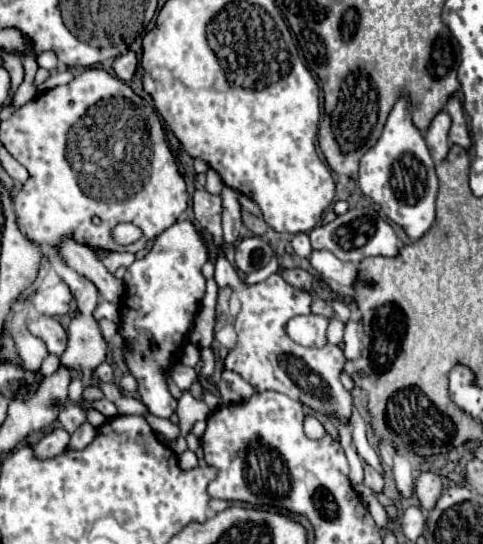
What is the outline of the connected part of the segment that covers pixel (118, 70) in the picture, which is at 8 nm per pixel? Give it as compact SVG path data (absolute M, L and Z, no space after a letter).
M127 51L125 55L117 57L113 63L113 71L121 81L131 81L135 69L137 69L137 59L135 59L133 51Z

